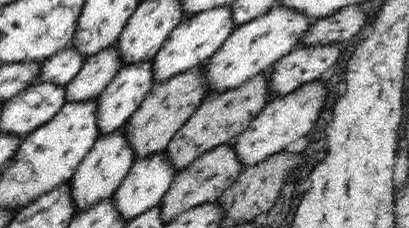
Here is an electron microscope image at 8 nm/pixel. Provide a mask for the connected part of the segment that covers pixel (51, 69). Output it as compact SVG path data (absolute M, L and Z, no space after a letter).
M74 44L64 48L55 56L48 57L42 61L42 72L40 72L39 82L52 81L66 85L76 78L76 74L84 66L85 56Z

